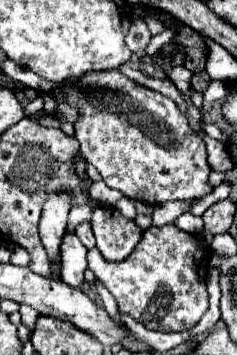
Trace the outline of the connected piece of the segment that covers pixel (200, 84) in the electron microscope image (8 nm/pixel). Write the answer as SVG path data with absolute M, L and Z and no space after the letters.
M203 70L202 72L198 73L197 75L194 74L192 76L190 85L197 91L202 93L207 86L209 85L211 79L207 72Z

